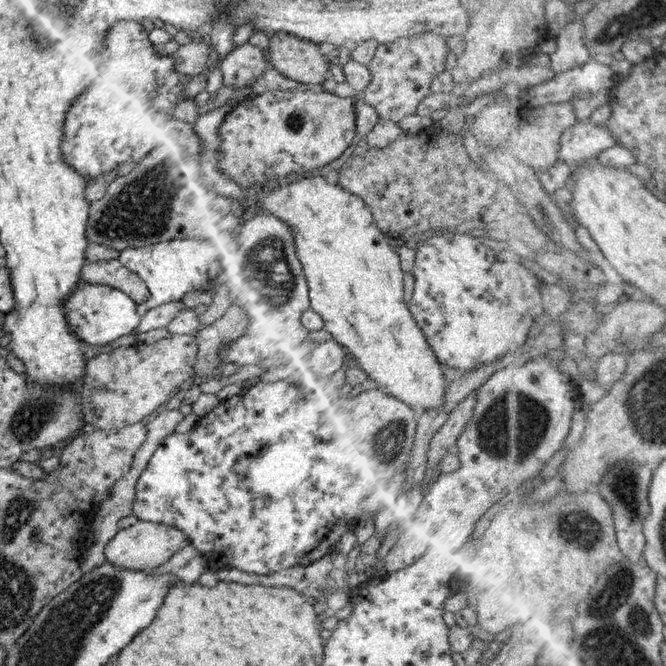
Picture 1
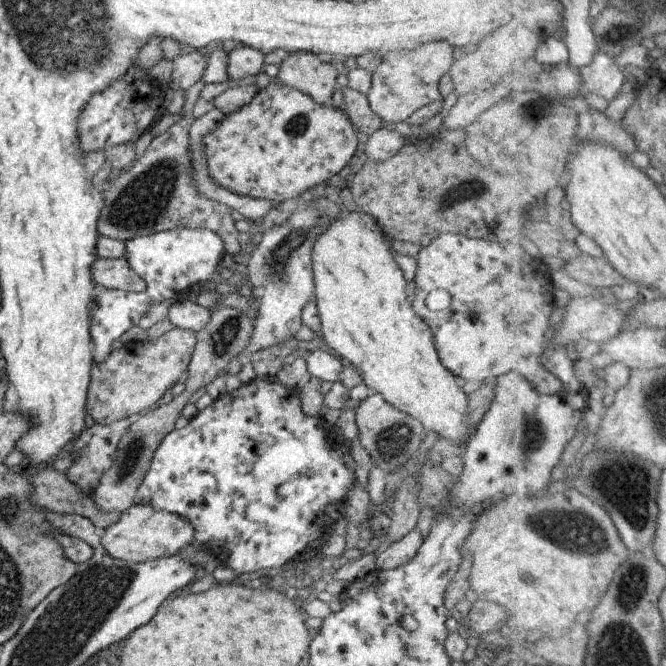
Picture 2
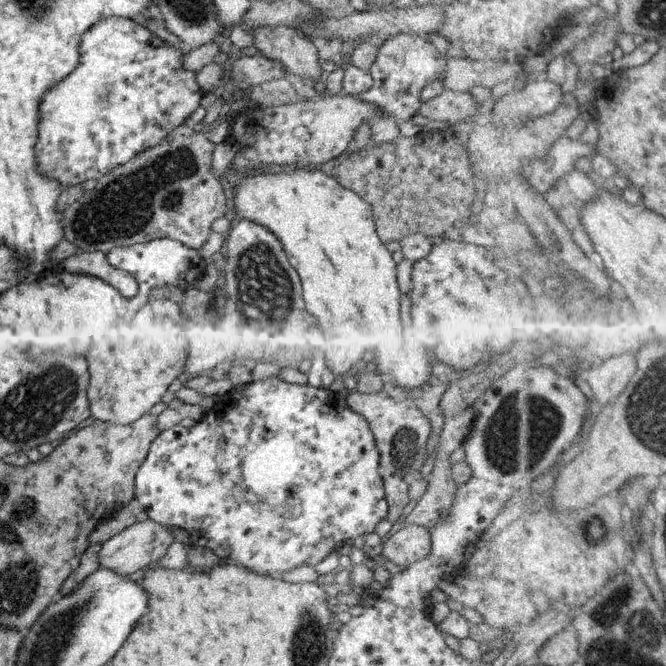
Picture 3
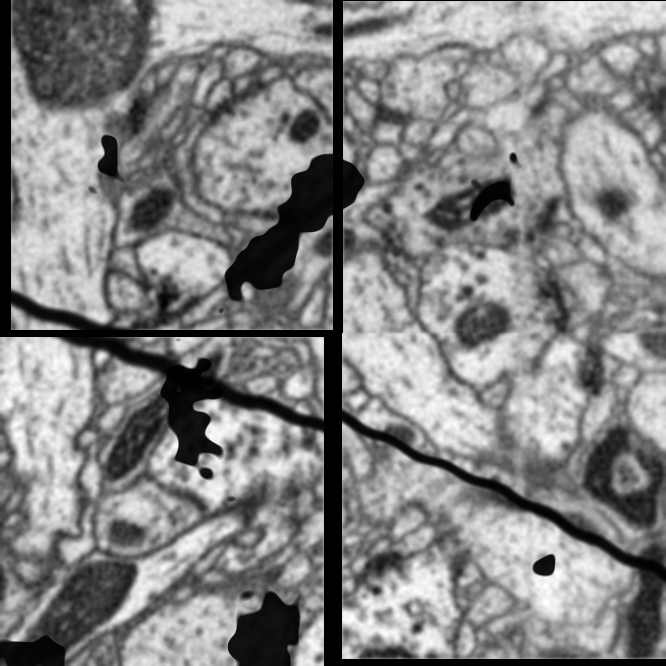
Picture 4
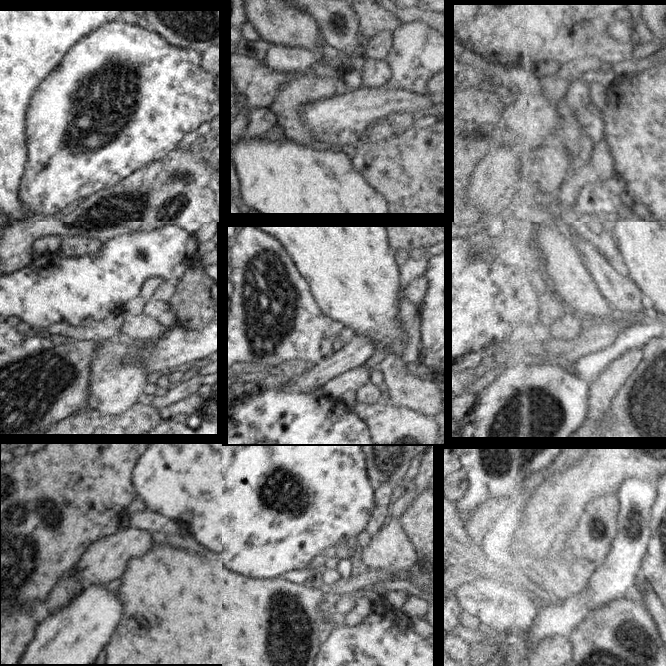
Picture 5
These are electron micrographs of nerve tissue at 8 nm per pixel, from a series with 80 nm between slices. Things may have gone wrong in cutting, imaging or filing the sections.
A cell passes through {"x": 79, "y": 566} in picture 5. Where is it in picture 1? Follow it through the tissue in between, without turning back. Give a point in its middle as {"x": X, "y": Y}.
{"x": 145, "y": 546}

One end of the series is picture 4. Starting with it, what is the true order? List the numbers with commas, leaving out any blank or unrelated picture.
4, 2, 1, 3, 5

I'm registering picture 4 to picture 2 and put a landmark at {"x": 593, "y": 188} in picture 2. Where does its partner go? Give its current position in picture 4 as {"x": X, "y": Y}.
{"x": 600, "y": 194}

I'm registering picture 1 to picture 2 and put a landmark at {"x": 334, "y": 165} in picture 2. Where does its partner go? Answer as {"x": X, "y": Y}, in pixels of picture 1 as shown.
{"x": 330, "y": 160}

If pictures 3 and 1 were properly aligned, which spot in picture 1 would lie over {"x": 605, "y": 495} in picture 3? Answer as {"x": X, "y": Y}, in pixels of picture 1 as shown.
{"x": 595, "y": 490}

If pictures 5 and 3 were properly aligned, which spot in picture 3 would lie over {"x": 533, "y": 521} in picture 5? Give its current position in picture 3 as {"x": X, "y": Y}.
{"x": 540, "y": 517}

